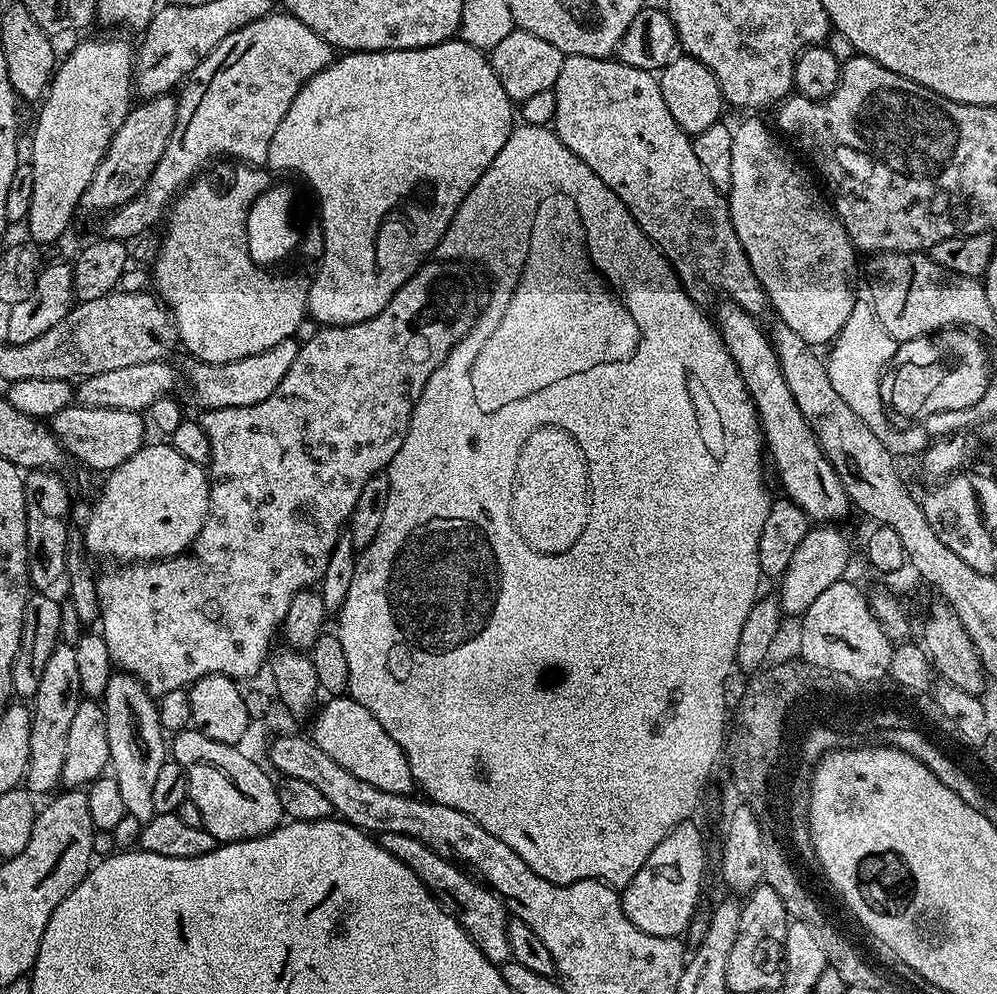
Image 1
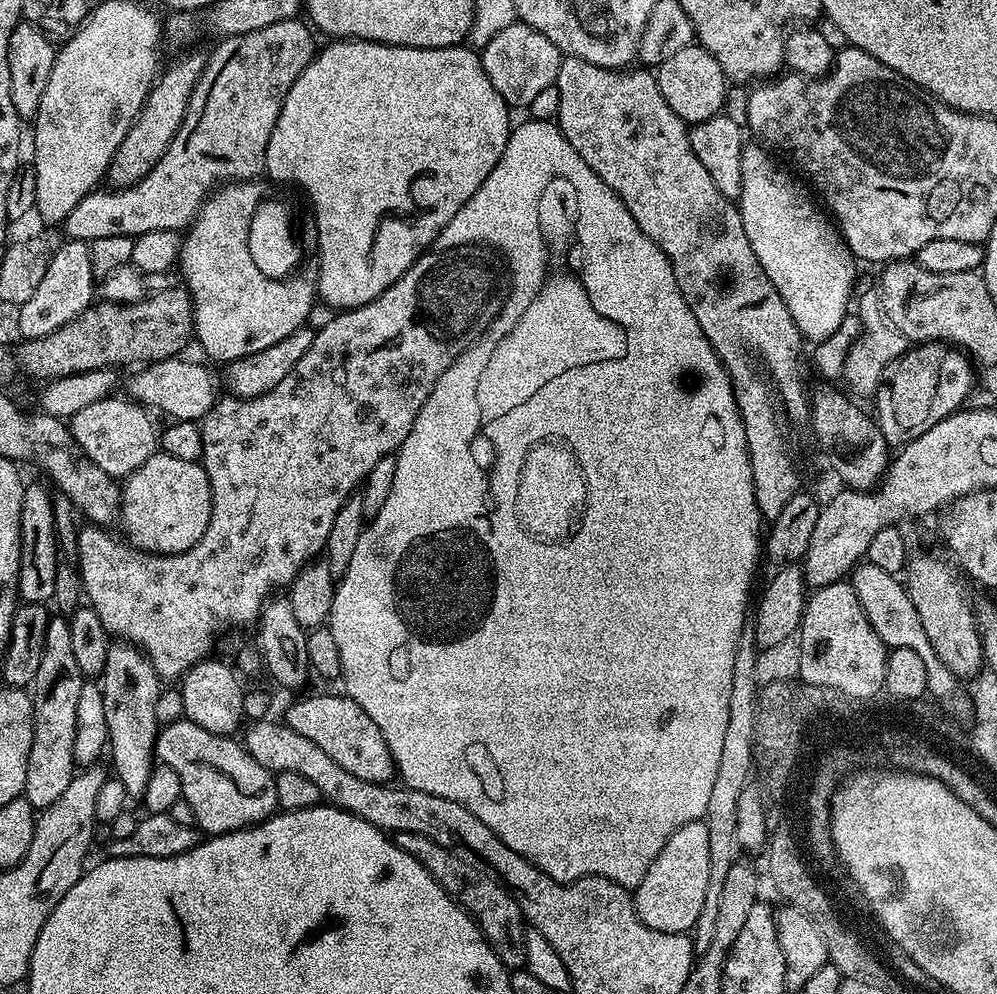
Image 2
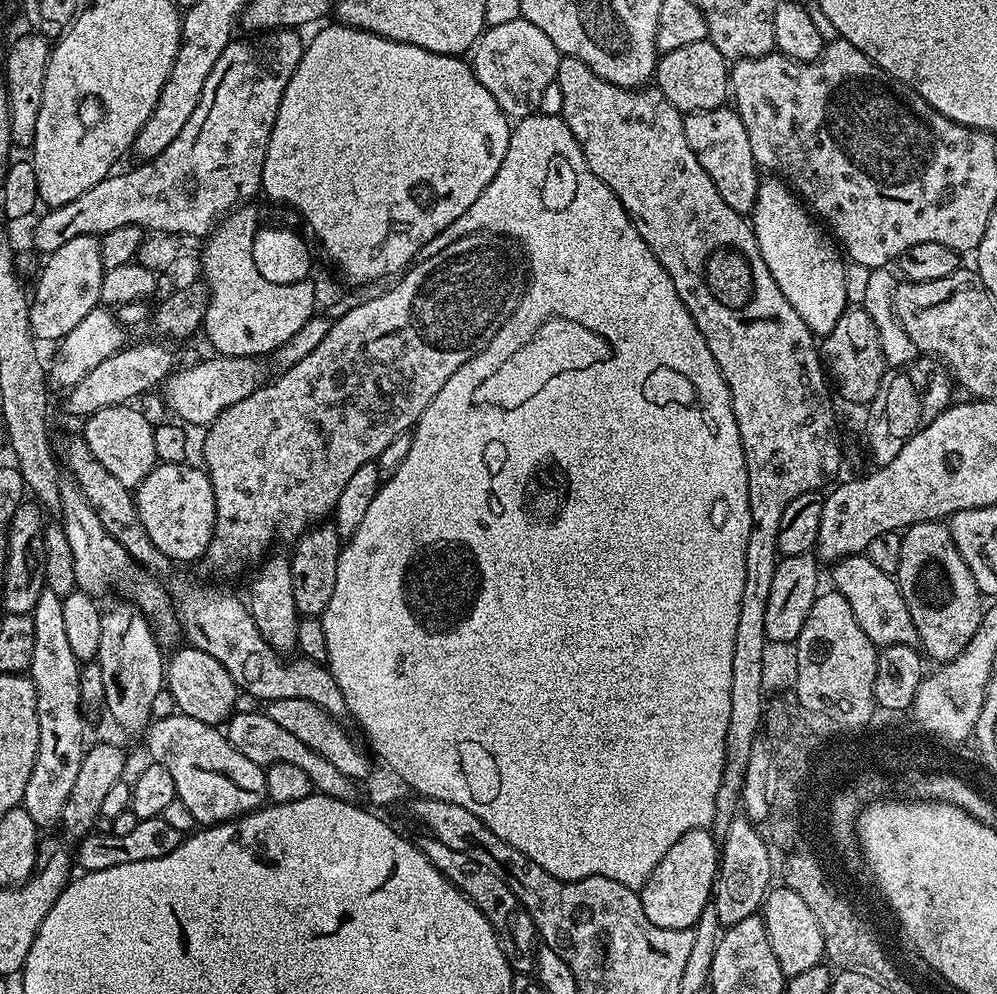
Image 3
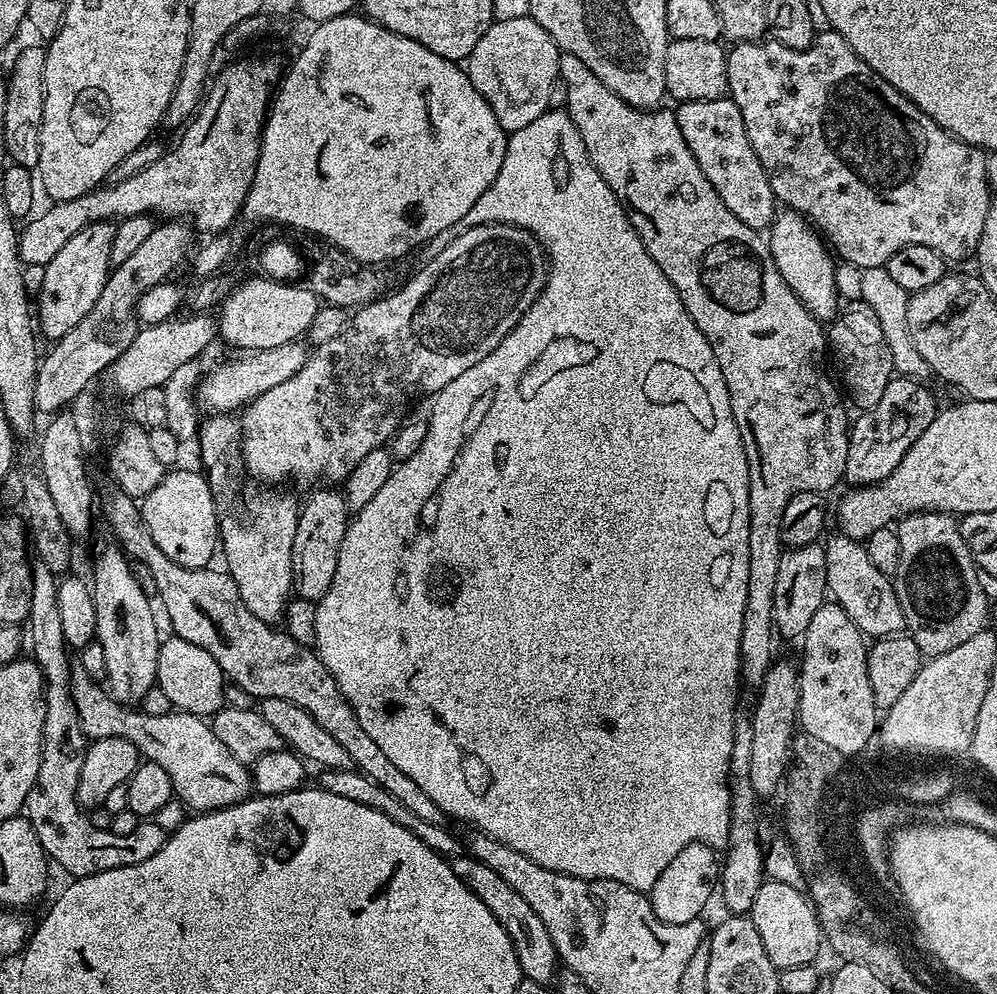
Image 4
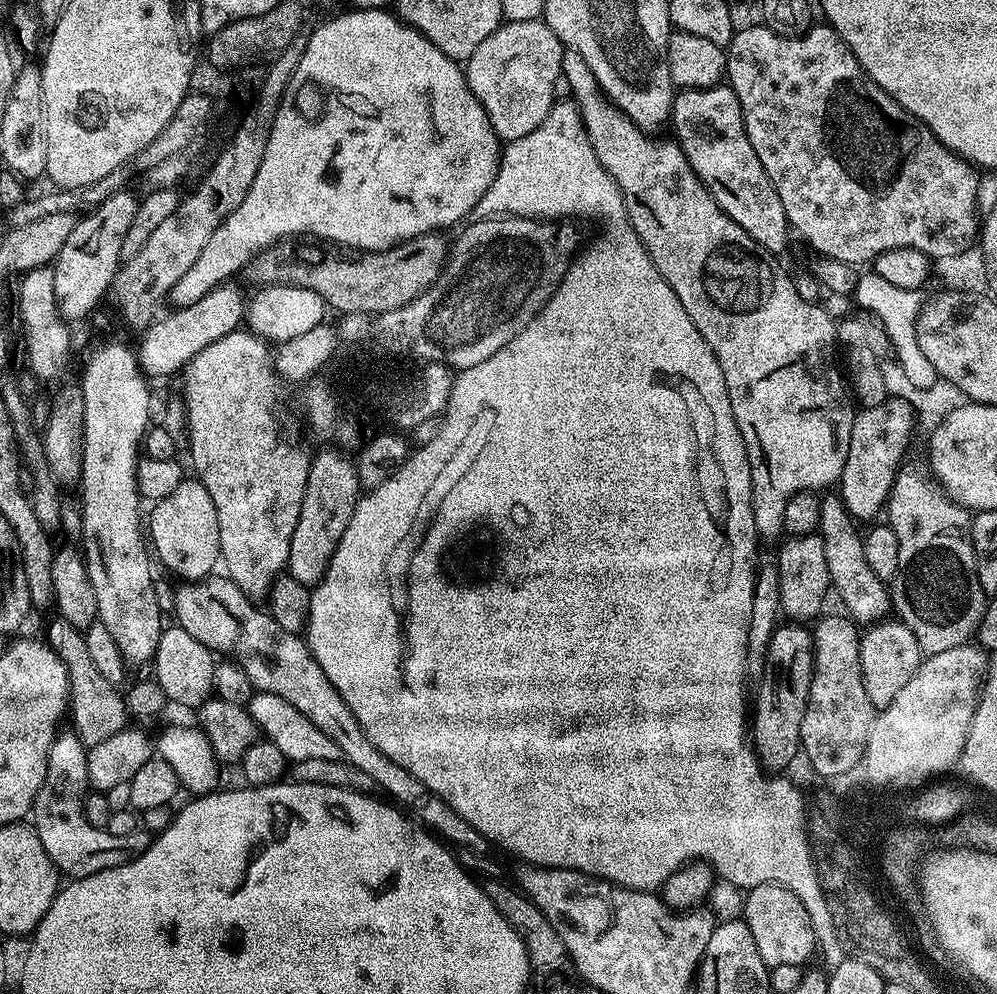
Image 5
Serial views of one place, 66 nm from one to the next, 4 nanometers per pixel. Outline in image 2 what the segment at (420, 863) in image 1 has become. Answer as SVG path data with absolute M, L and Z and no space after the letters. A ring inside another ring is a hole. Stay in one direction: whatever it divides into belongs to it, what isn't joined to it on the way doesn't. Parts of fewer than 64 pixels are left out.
M397 832L394 839L398 847L406 850L406 854L418 858L418 862L426 866L426 870L438 881L442 890L446 890L448 896L475 918L476 925L480 927L482 934L488 939L488 945L498 954L505 968L523 969L526 962L524 949L526 921L518 902L512 897L511 888L496 877L496 871L474 855L460 858L458 854L450 854L446 846L438 846L438 842L422 838L422 834Z

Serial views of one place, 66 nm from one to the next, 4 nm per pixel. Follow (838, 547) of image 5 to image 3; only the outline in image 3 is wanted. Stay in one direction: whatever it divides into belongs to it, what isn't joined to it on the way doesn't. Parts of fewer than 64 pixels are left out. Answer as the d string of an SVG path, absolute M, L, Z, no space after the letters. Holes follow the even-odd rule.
M866 554L847 556L846 559L837 561L831 568L833 589L842 593L850 602L854 618L872 644L881 648L898 644L914 646L919 643L917 628L910 616L909 607L906 606L901 588L891 573L878 569Z

